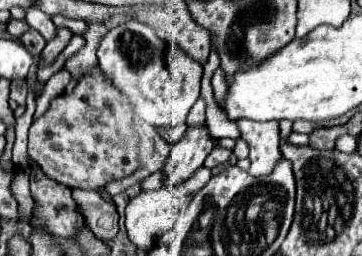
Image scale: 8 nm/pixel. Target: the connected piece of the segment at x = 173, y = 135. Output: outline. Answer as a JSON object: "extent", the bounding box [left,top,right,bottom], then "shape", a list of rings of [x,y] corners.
{"extent":[160,126,186,144],"shape":[[[186,126],[166,128],[166,130],[162,130],[160,134],[162,134],[162,138],[164,138],[168,144],[176,144],[176,142],[180,142],[180,140],[184,138],[184,134],[186,134]]]}

